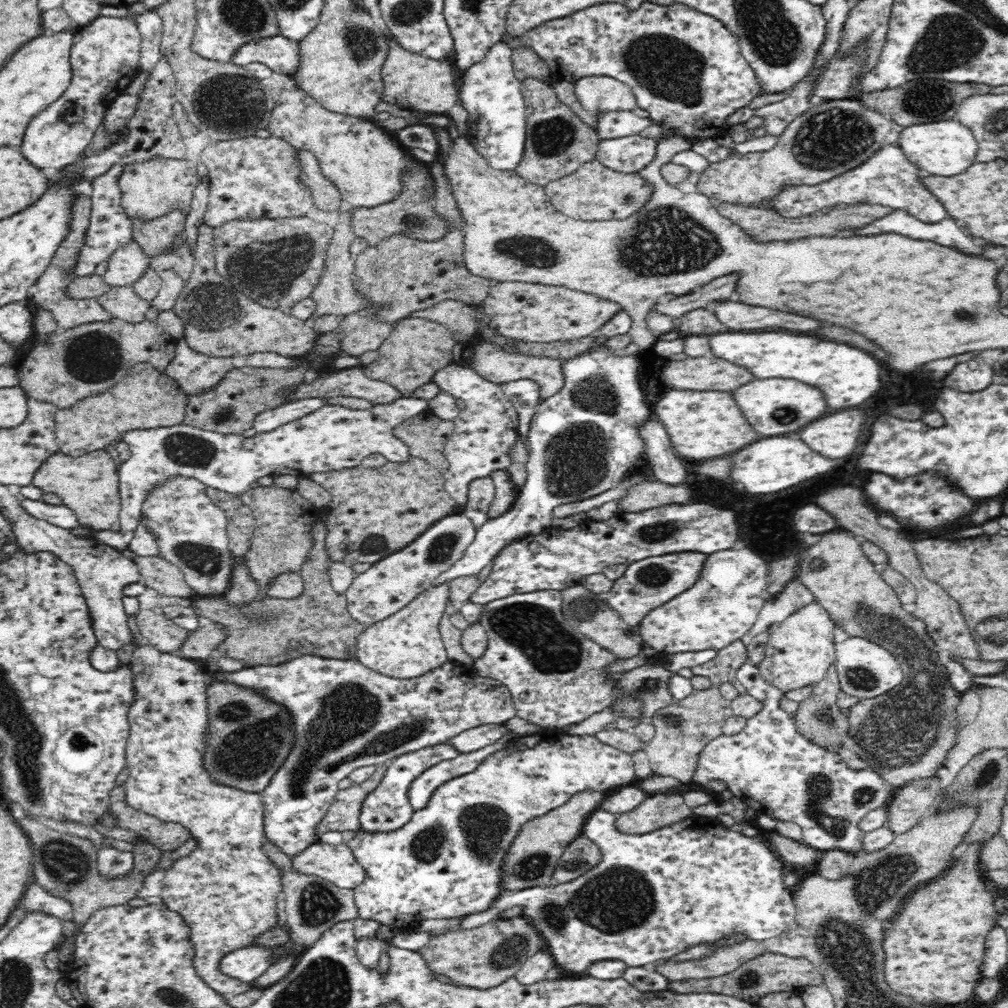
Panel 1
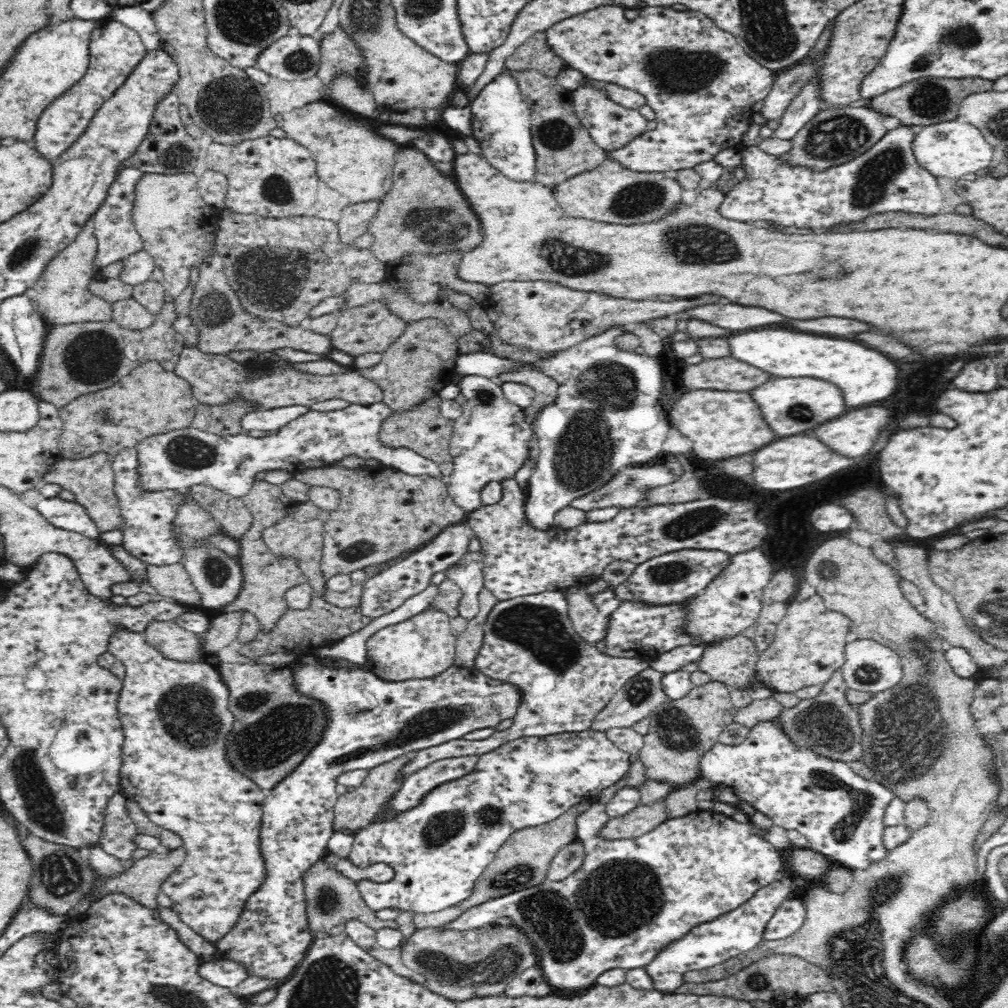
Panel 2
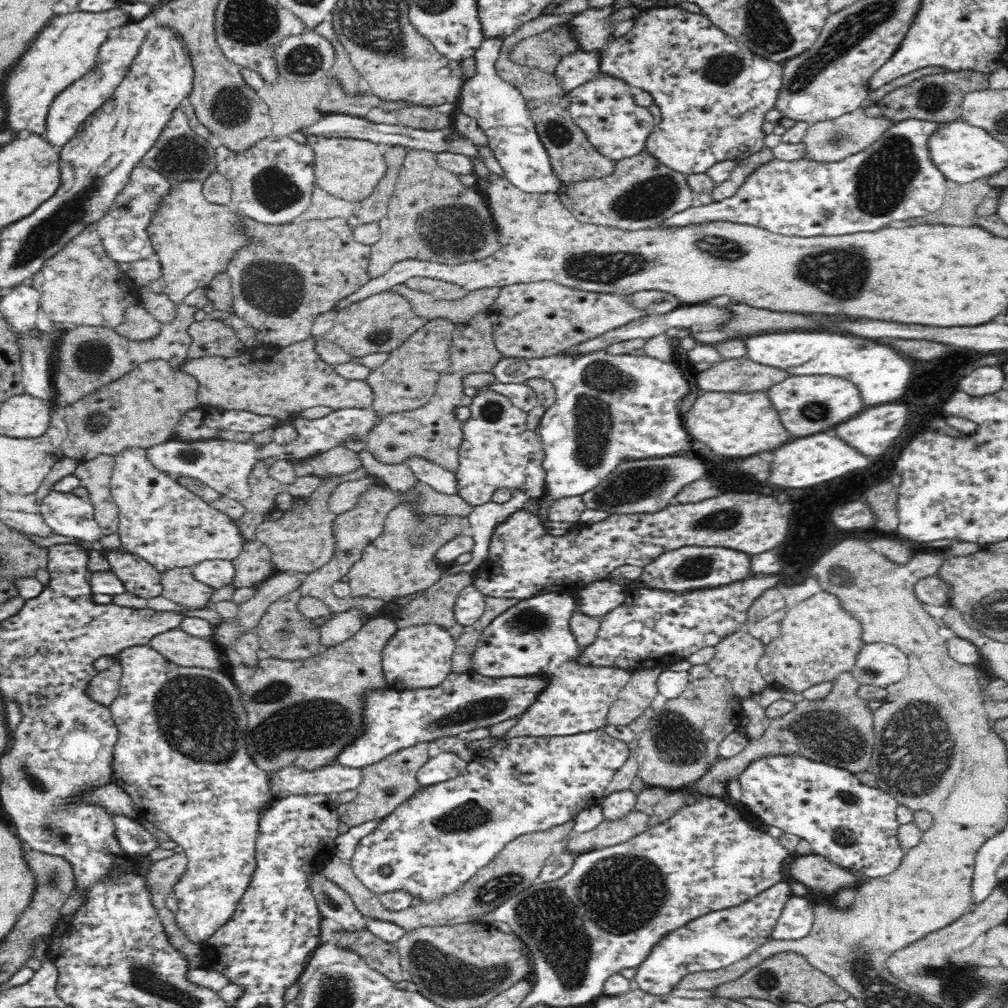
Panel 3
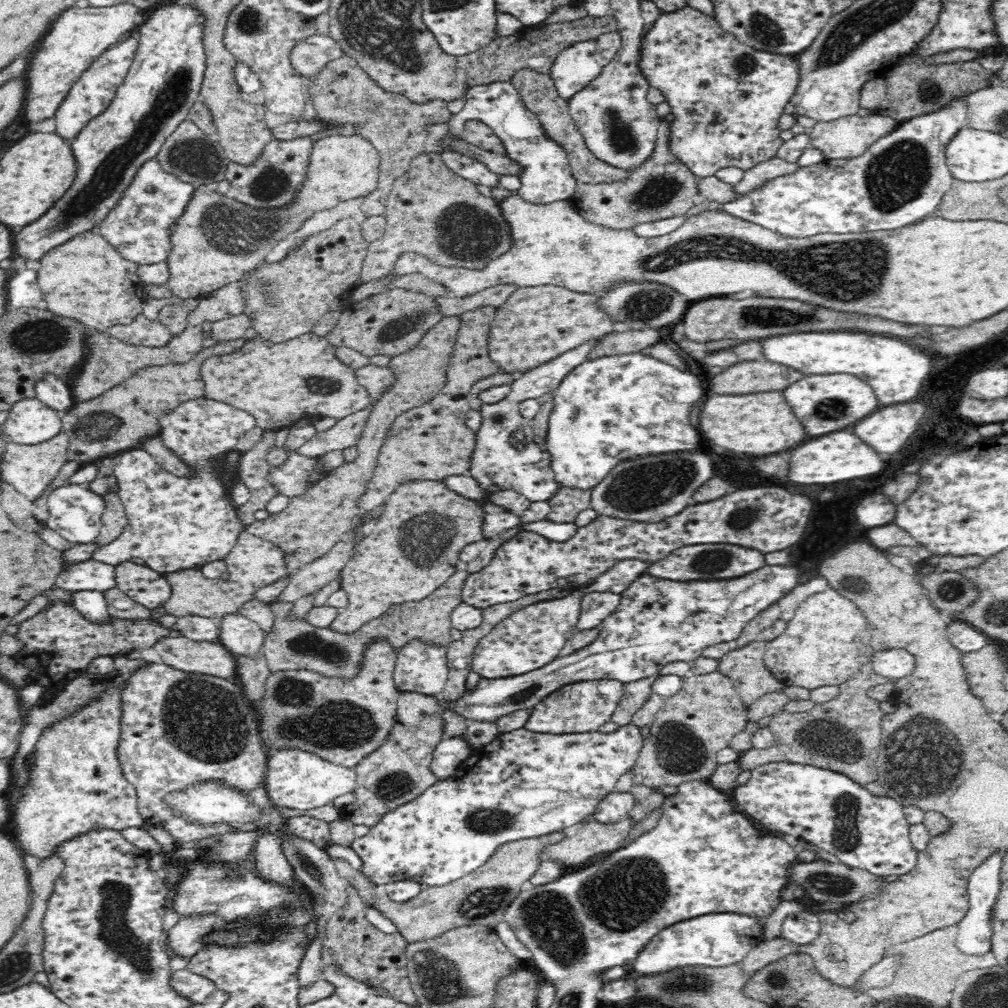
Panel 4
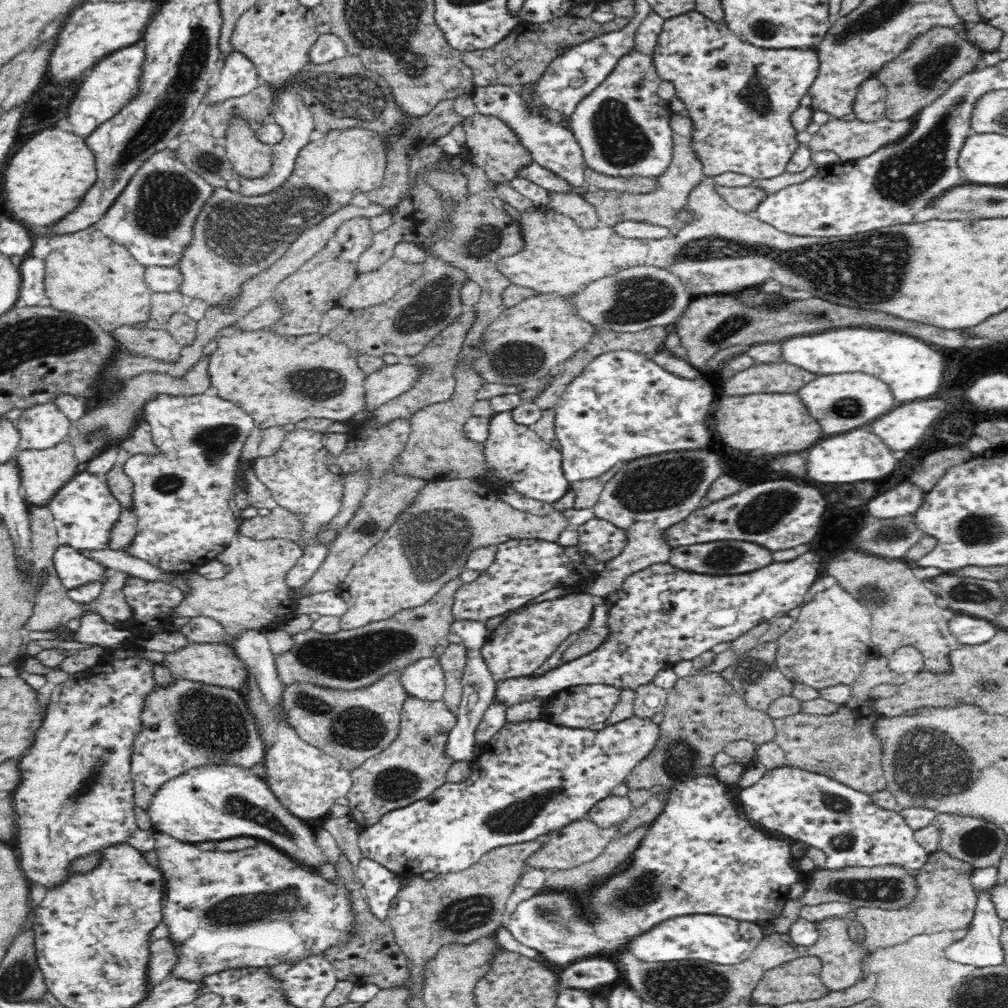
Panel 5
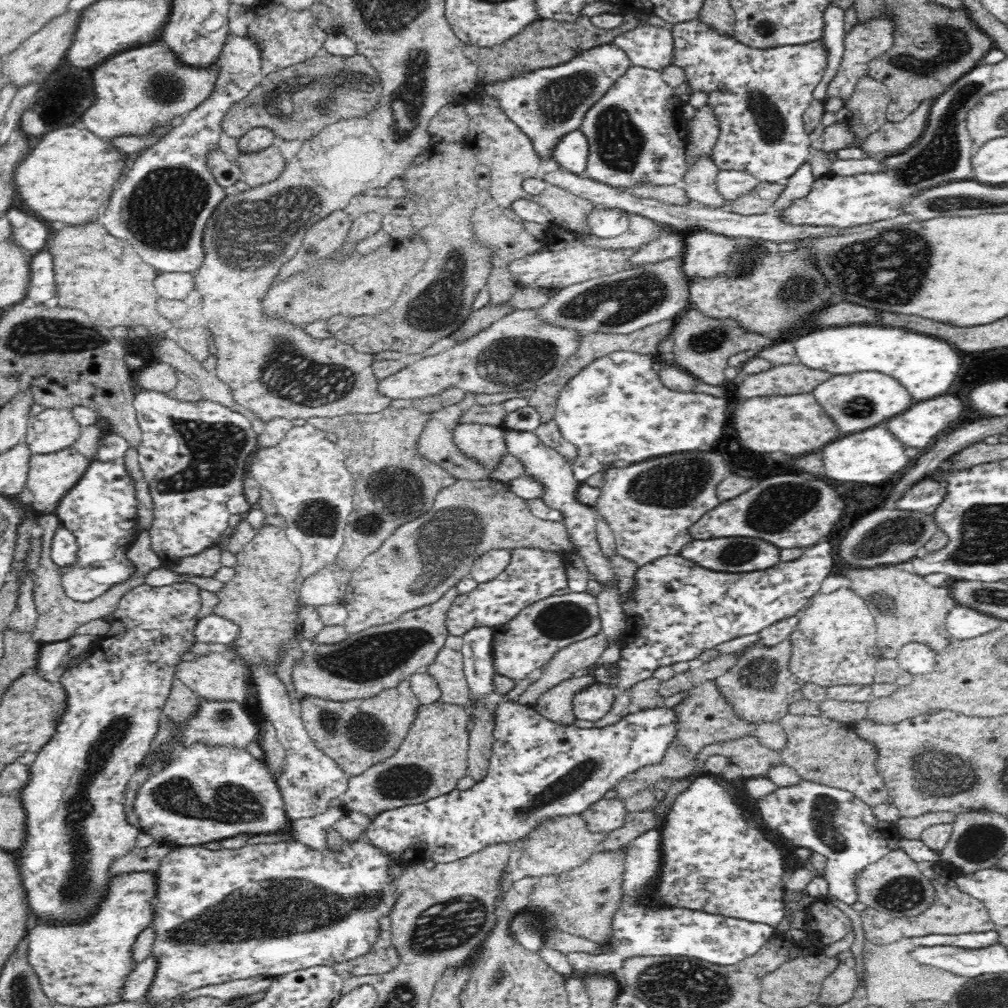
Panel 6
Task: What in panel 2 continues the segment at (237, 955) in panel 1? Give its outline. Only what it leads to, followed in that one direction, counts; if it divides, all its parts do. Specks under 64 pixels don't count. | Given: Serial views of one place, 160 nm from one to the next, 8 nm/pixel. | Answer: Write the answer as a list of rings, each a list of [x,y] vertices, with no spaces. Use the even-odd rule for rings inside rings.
[[[220,958],[202,962],[198,968],[198,975],[215,986],[230,990],[248,977],[246,969],[240,963]]]

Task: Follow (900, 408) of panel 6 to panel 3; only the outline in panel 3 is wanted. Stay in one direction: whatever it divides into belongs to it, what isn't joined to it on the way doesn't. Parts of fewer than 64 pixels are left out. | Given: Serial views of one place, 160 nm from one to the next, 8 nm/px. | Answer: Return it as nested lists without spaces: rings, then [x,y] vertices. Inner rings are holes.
[[[791,376],[767,392],[780,414],[780,420],[792,436],[810,436],[822,432],[830,426],[836,426],[836,422],[848,420],[862,408],[858,388],[850,380],[842,380],[838,376]]]

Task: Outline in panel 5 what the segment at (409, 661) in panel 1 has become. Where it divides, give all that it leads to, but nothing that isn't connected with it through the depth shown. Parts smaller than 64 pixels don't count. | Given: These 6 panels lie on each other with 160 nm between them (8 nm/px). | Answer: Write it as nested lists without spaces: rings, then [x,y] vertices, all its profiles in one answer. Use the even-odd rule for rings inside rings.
[[[423,658],[401,672],[401,683],[409,696],[427,701],[442,701],[446,678],[437,658]]]

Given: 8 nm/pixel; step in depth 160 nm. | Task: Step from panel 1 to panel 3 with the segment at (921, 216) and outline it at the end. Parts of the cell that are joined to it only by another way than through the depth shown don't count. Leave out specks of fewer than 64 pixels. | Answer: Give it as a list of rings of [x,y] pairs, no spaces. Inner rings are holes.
[[[906,119],[900,122],[894,122],[891,127],[878,139],[874,144],[865,148],[858,154],[847,156],[844,160],[836,162],[819,163],[810,159],[802,159],[793,162],[784,160],[772,159],[769,163],[758,167],[747,179],[746,182],[736,191],[734,196],[730,198],[716,201],[708,205],[700,205],[699,207],[690,207],[682,212],[677,212],[674,216],[664,220],[659,226],[661,229],[666,227],[685,227],[689,224],[698,224],[705,222],[724,221],[738,224],[751,224],[759,226],[769,232],[782,236],[794,237],[812,237],[812,236],[839,236],[850,235],[856,232],[878,232],[881,228],[888,228],[890,222],[898,222],[898,220],[908,220],[910,218],[920,219],[921,216],[932,214],[936,210],[940,210],[940,206],[944,204],[946,198],[946,190],[948,190],[947,178],[942,174],[942,171],[934,164],[929,151],[929,138],[942,126],[942,122],[934,122],[932,120]]]

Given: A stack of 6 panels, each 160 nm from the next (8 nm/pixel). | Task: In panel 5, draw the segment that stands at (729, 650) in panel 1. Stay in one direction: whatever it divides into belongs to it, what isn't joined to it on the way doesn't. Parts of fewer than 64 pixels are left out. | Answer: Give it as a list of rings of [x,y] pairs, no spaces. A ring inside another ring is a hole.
[[[777,641],[758,643],[752,650],[746,651],[737,666],[728,667],[721,675],[734,687],[734,690],[746,701],[751,709],[767,713],[769,706],[782,696],[790,696],[795,683],[777,670],[774,662],[777,653]]]

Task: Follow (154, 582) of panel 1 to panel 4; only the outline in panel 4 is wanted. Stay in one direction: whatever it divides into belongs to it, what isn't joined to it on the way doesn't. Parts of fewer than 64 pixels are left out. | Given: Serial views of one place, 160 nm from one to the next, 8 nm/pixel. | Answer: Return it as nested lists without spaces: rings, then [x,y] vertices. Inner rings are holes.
[[[247,530],[238,535],[234,548],[222,560],[226,563],[228,572],[226,580],[206,578],[200,568],[167,573],[166,579],[172,587],[172,594],[164,604],[165,614],[177,618],[186,615],[200,616],[214,619],[220,624],[226,615],[242,615],[239,612],[240,607],[246,601],[256,599],[257,590],[291,572],[287,566],[285,552],[278,545],[262,540]]]

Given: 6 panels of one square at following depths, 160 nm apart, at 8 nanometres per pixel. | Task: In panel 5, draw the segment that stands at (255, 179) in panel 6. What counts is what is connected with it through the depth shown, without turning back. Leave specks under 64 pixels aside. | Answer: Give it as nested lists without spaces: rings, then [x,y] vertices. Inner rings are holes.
[[[234,117],[229,124],[223,150],[225,160],[232,163],[235,174],[248,179],[265,177],[273,165],[271,145],[256,139],[254,132],[254,125]]]

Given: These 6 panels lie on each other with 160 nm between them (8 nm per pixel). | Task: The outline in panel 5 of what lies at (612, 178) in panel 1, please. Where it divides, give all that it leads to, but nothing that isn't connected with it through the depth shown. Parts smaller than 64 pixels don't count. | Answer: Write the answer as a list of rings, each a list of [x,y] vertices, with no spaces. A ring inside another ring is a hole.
[[[675,113],[670,126],[673,128],[673,159],[667,171],[657,178],[659,187],[654,192],[636,195],[596,188],[585,196],[585,199],[595,206],[602,225],[612,227],[618,222],[634,221],[664,227],[671,231],[677,227],[676,212],[687,206],[688,195],[705,174],[702,161],[693,147],[693,120],[689,116]]]

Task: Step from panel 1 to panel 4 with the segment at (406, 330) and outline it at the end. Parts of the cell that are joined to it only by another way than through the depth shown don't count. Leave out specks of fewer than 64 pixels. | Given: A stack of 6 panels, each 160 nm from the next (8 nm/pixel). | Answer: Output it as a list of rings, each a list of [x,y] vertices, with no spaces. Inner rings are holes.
[[[459,316],[444,317],[438,324],[435,324],[421,339],[418,344],[409,351],[403,352],[398,356],[393,356],[389,363],[389,368],[398,375],[396,382],[372,405],[370,416],[367,418],[366,424],[362,430],[362,434],[358,436],[355,449],[358,451],[356,460],[351,464],[344,464],[339,471],[329,472],[321,481],[318,481],[305,495],[289,499],[287,508],[271,514],[265,520],[254,520],[252,524],[245,525],[245,530],[254,536],[267,540],[272,544],[278,545],[285,552],[287,566],[291,571],[300,569],[303,565],[314,562],[317,558],[324,556],[330,549],[353,528],[356,519],[362,517],[365,512],[359,507],[360,497],[367,491],[368,483],[373,477],[375,471],[379,450],[383,445],[386,432],[393,425],[403,412],[422,406],[430,402],[437,392],[446,384],[447,368],[449,360],[455,345],[458,331],[461,327]]]

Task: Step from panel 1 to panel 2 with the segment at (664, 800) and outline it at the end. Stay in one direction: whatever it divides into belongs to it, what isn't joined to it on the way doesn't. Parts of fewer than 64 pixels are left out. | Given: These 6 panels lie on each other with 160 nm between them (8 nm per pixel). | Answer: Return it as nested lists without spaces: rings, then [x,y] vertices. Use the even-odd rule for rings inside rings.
[[[663,801],[640,804],[624,816],[610,818],[599,830],[598,837],[604,840],[635,839],[668,819]]]

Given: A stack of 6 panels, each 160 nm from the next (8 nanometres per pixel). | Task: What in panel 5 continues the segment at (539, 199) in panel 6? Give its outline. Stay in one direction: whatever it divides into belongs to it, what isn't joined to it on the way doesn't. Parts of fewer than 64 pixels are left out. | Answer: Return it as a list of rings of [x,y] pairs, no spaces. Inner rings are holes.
[[[550,191],[546,208],[570,217],[580,228],[593,229],[602,226],[595,206],[576,193]]]

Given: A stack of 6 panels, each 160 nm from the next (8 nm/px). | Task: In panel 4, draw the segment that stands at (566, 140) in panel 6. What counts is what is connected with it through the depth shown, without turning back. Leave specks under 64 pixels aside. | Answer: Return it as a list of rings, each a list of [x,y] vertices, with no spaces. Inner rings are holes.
[[[493,82],[469,87],[465,92],[466,104],[462,111],[452,116],[448,122],[448,137],[454,141],[462,138],[465,124],[471,120],[481,120],[500,136],[507,155],[522,167],[522,186],[517,193],[529,203],[546,204],[566,201],[576,190],[577,180],[569,161],[566,148],[547,135],[538,117],[527,108],[520,93],[511,82]]]

